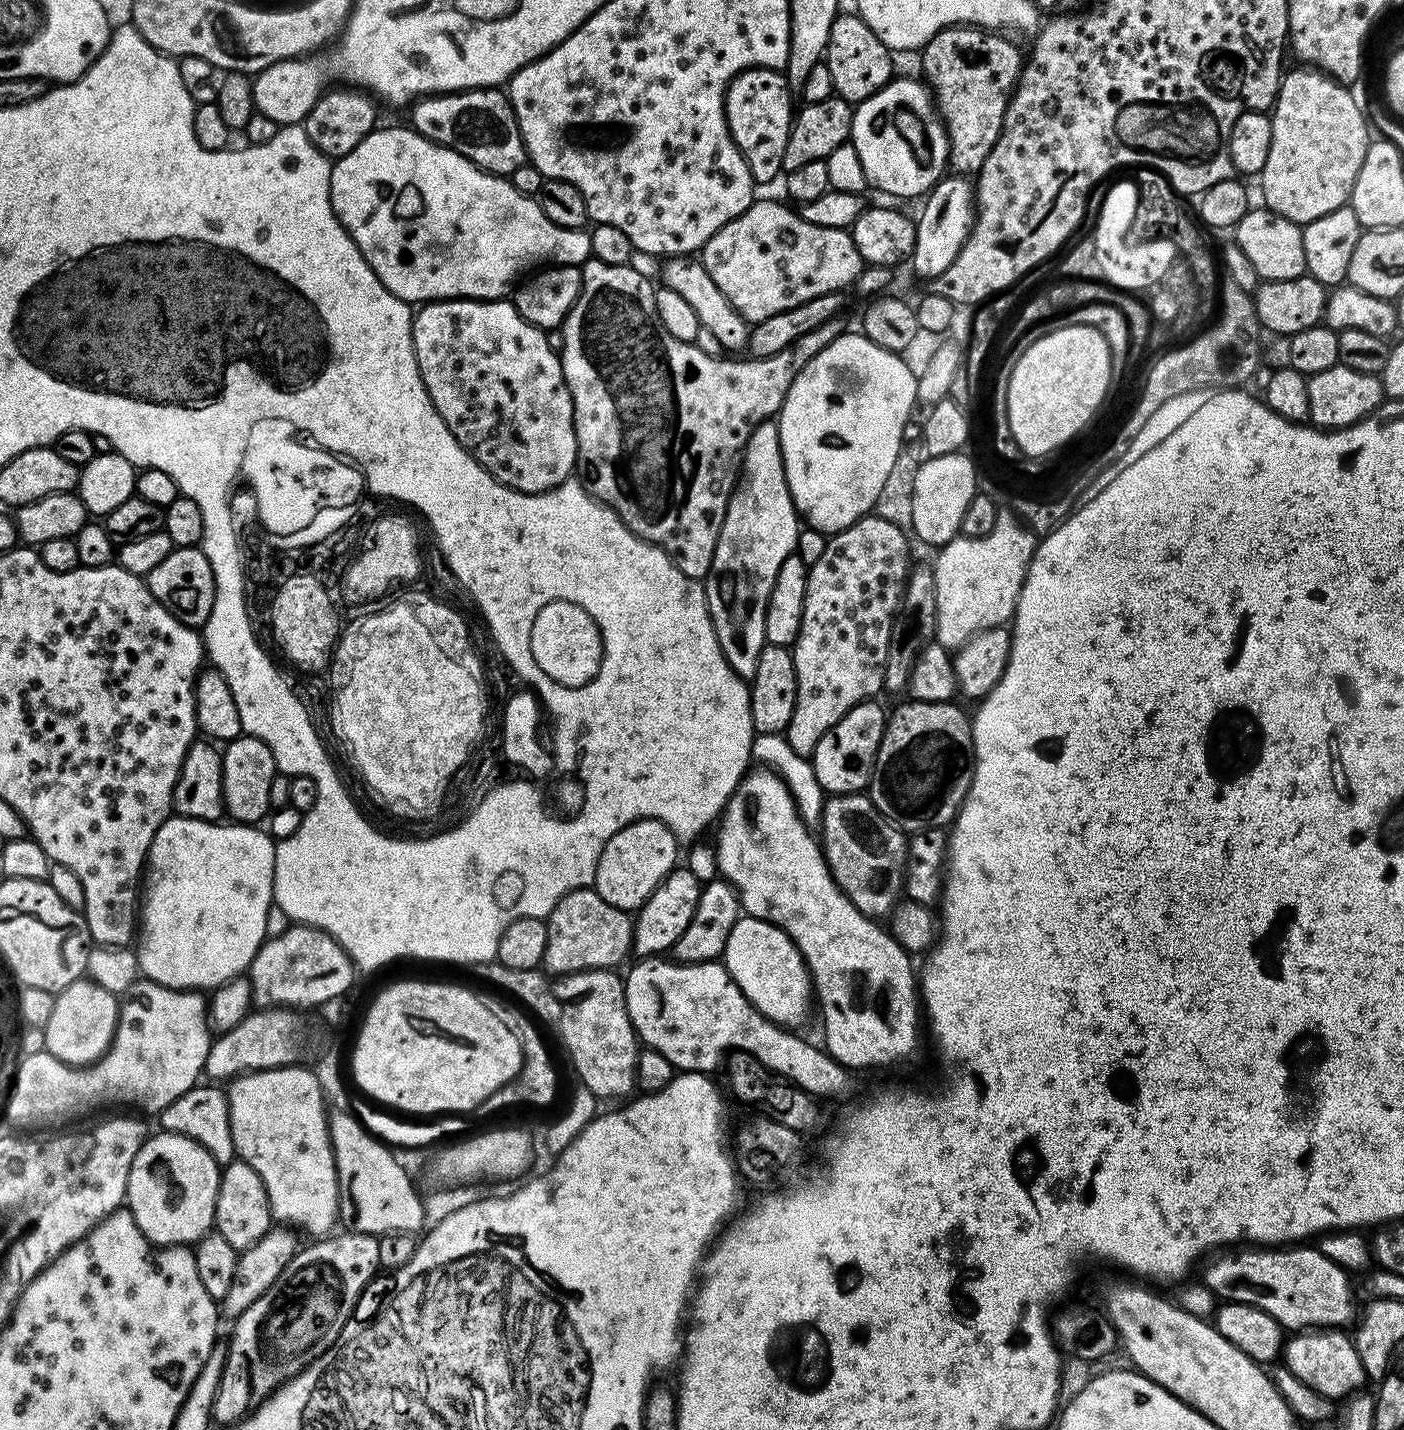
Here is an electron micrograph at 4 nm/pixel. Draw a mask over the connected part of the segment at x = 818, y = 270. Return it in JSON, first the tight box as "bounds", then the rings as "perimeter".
{"bounds":[702,199,862,325],"perimeter":[[[757,199],[738,218],[726,222],[726,226],[711,236],[702,249],[702,263],[714,280],[714,286],[718,286],[730,306],[749,325],[774,318],[774,314],[782,314],[794,306],[802,306],[802,302],[839,293],[839,288],[846,287],[860,276],[862,261],[851,231],[806,222],[799,211],[791,212],[787,208],[789,205],[784,204]]]}

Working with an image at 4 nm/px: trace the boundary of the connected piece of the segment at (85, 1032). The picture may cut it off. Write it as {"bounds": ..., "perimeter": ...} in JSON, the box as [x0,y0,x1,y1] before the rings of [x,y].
{"bounds":[42,978,118,1066],"perimeter":[[[89,978],[70,982],[62,991],[54,995],[54,1010],[42,1029],[43,1051],[49,1052],[66,1062],[77,1066],[87,1066],[100,1059],[112,1042],[116,1033],[118,996]]]}

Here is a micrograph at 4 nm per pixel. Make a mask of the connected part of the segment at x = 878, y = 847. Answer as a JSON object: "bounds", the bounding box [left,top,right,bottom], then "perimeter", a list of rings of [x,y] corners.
{"bounds":[818,792,905,918],"perimeter":[[[842,792],[829,795],[825,799],[824,808],[820,811],[818,836],[822,841],[824,861],[832,871],[832,877],[836,879],[837,886],[848,895],[852,905],[863,916],[869,918],[887,917],[893,910],[894,900],[888,897],[887,890],[883,888],[884,879],[899,866],[900,859],[904,856],[905,833],[876,809],[871,796],[864,792]]]}

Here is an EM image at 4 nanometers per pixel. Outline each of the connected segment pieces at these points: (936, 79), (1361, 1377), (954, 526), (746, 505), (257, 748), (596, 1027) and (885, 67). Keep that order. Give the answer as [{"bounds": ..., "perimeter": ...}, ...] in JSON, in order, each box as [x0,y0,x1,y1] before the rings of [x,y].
[{"bounds":[919,26,1026,173],"perimeter":[[[949,26],[934,34],[919,53],[920,64],[924,67],[923,79],[934,89],[934,103],[944,121],[944,131],[948,134],[948,164],[953,173],[979,173],[982,162],[986,162],[1002,130],[1002,118],[1006,114],[1008,98],[1026,63],[1025,57],[1020,57],[1019,46],[1006,37],[1008,36],[999,31],[987,31],[975,26]]]},{"bounds":[1282,1330,1366,1402],"perimeter":[[[1308,1330],[1303,1334],[1293,1335],[1282,1349],[1282,1360],[1288,1371],[1317,1396],[1332,1402],[1340,1399],[1343,1401],[1359,1393],[1363,1389],[1360,1387],[1364,1380],[1366,1381],[1364,1360],[1358,1354],[1355,1343],[1349,1337],[1347,1340],[1344,1335],[1340,1330]]]},{"bounds":[910,452,978,546],"perimeter":[[[959,452],[927,457],[926,466],[921,466],[918,470],[918,478],[914,478],[914,514],[910,528],[911,531],[916,531],[915,539],[919,543],[929,546],[943,546],[960,532],[960,523],[966,514],[966,506],[970,506],[970,502],[978,491],[976,478],[978,478],[978,471],[969,467],[968,460],[964,460]]]},{"bounds":[702,418,802,682],"perimeter":[[[772,418],[761,419],[744,443],[738,479],[728,499],[712,569],[702,584],[708,613],[722,652],[726,654],[730,666],[746,682],[756,677],[758,654],[766,643],[766,610],[774,588],[774,578],[782,562],[786,562],[786,558],[797,551],[800,524],[802,528],[802,520],[796,511],[796,503],[792,500],[784,473],[779,423]]]},{"bounds":[222,734,278,825],"perimeter":[[[242,734],[238,738],[227,741],[223,745],[222,755],[222,808],[229,821],[259,825],[260,819],[272,808],[274,790],[272,783],[278,777],[278,769],[274,762],[274,754],[266,742],[258,738]]]},{"bounds":[550,968,640,1100],"perimeter":[[[611,968],[582,969],[560,976],[550,991],[559,1004],[556,1026],[579,1076],[579,1083],[587,1086],[600,1100],[629,1097],[637,1085],[640,1044],[626,1010],[621,973]]]},{"bounds":[826,14,894,102],"perimeter":[[[840,14],[836,17],[829,32],[826,62],[828,60],[828,76],[836,87],[835,95],[839,99],[859,102],[884,88],[894,76],[892,59],[893,53],[859,15]]]}]

